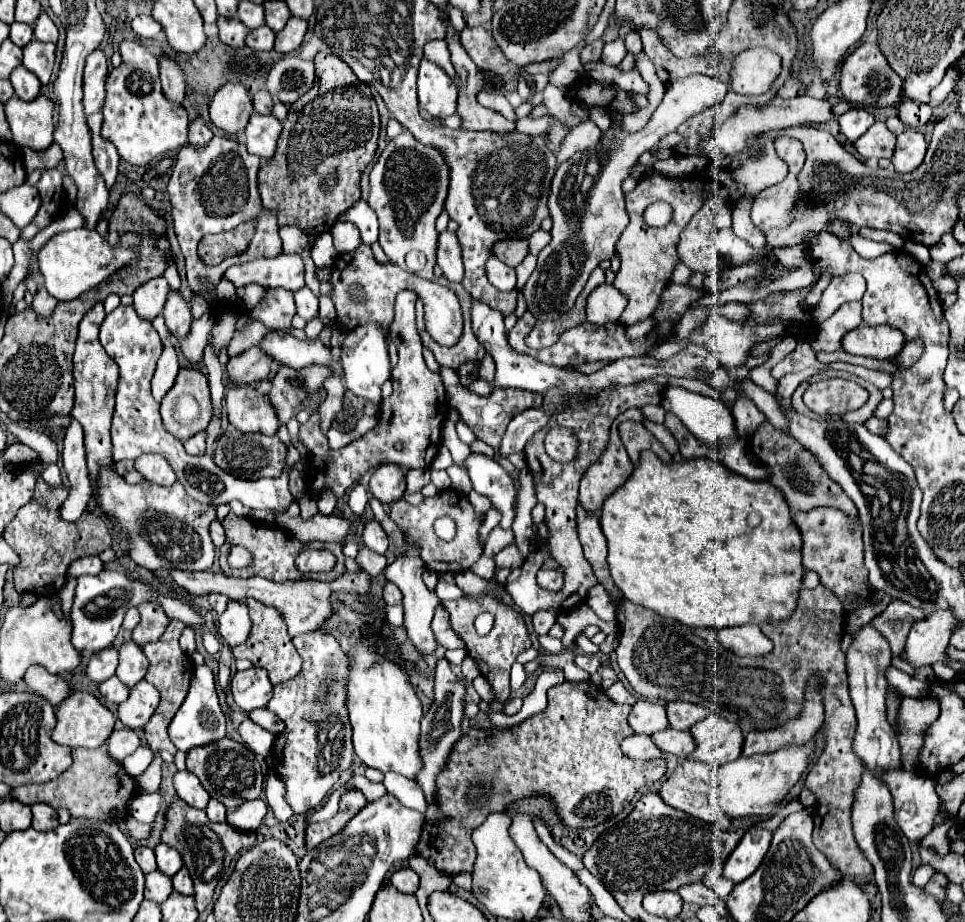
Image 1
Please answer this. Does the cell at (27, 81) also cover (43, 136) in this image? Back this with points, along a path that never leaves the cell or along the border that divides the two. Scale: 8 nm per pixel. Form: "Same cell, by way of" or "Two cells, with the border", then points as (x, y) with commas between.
Two cells, with the border (15, 96), (18, 96), (20, 99), (23, 99), (24, 101), (30, 102), (36, 99), (36, 97), (39, 97), (41, 94)

